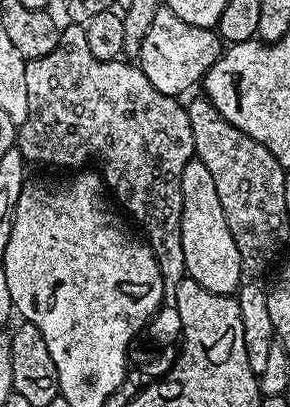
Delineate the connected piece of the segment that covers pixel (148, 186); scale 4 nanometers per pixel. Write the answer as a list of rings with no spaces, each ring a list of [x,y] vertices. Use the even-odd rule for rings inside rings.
[[[63,25],[58,32],[56,48],[52,48],[48,56],[27,61],[24,84],[28,87],[28,116],[24,124],[17,127],[16,149],[30,164],[43,162],[46,166],[82,168],[89,163],[86,162],[89,158],[99,162],[102,165],[100,167],[102,181],[106,183],[107,191],[131,219],[134,217],[142,225],[141,233],[150,251],[156,256],[162,285],[167,291],[173,292],[180,284],[180,280],[188,276],[184,264],[184,240],[180,240],[182,223],[180,176],[194,158],[192,124],[188,124],[186,107],[177,97],[156,92],[148,76],[144,76],[141,66],[137,64],[129,66],[126,62],[129,61],[96,60],[96,56],[92,56],[92,51],[88,48],[85,25]]]

